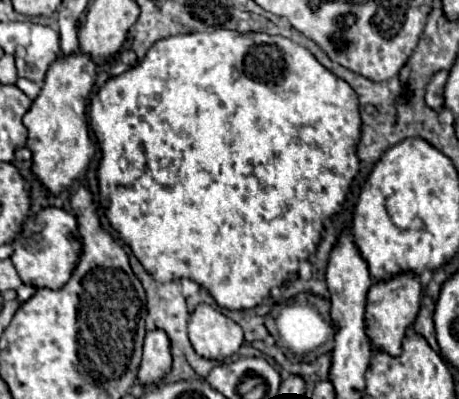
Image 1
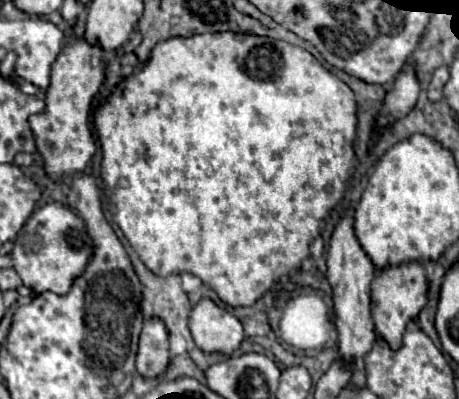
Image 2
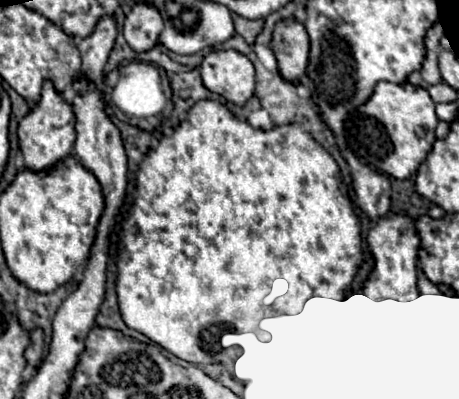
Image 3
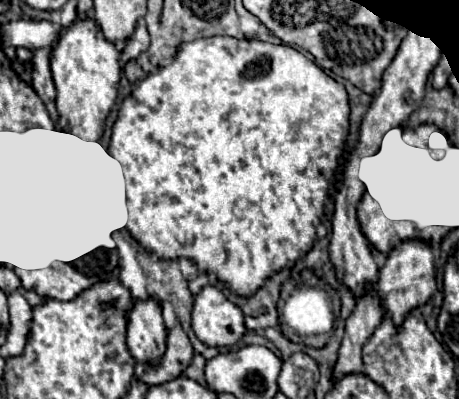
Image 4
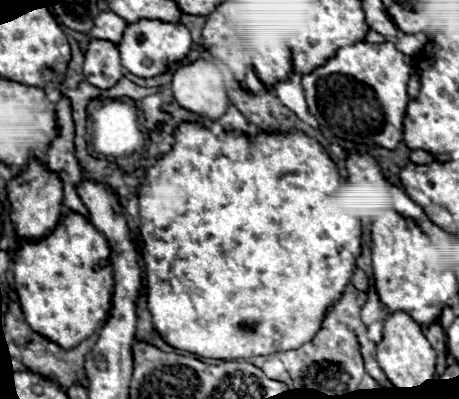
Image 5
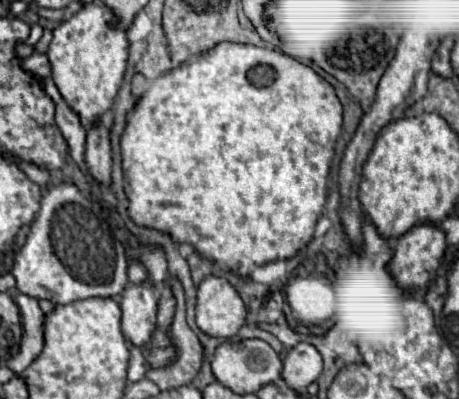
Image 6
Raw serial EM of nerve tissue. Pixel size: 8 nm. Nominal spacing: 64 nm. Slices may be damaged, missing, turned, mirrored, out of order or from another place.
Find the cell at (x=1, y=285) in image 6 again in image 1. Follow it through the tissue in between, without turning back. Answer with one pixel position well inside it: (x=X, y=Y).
(x=4, y=273)

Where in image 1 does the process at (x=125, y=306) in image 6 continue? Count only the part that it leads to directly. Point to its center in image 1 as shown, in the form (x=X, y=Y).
(x=157, y=353)

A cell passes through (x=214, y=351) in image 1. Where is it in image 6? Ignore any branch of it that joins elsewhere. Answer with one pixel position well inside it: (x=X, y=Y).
(x=221, y=312)

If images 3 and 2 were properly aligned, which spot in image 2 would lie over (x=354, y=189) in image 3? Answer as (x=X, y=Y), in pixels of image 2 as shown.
(x=105, y=195)

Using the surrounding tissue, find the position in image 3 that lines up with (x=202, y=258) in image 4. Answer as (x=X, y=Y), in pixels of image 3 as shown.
(x=250, y=138)

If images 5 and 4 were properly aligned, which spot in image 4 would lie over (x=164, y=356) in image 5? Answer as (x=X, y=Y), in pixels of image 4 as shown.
(x=347, y=77)

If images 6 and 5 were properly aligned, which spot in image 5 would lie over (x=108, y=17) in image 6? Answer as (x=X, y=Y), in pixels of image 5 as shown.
(x=408, y=326)

